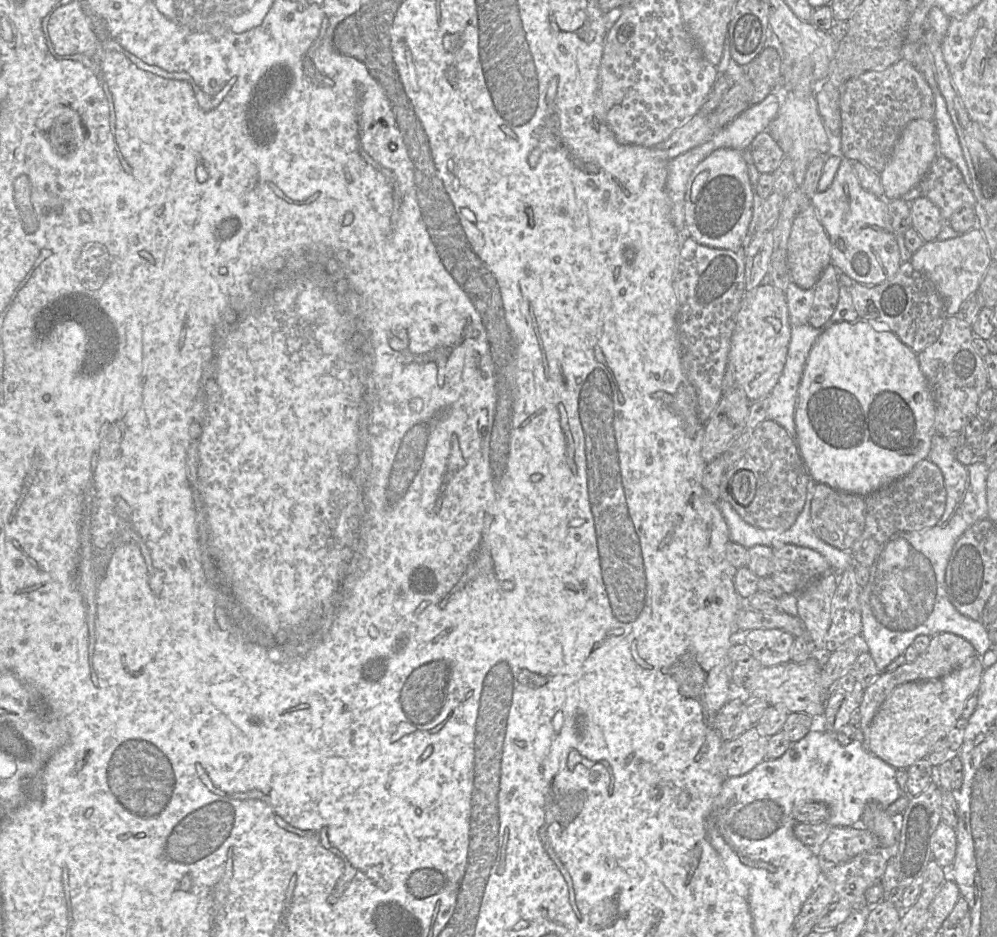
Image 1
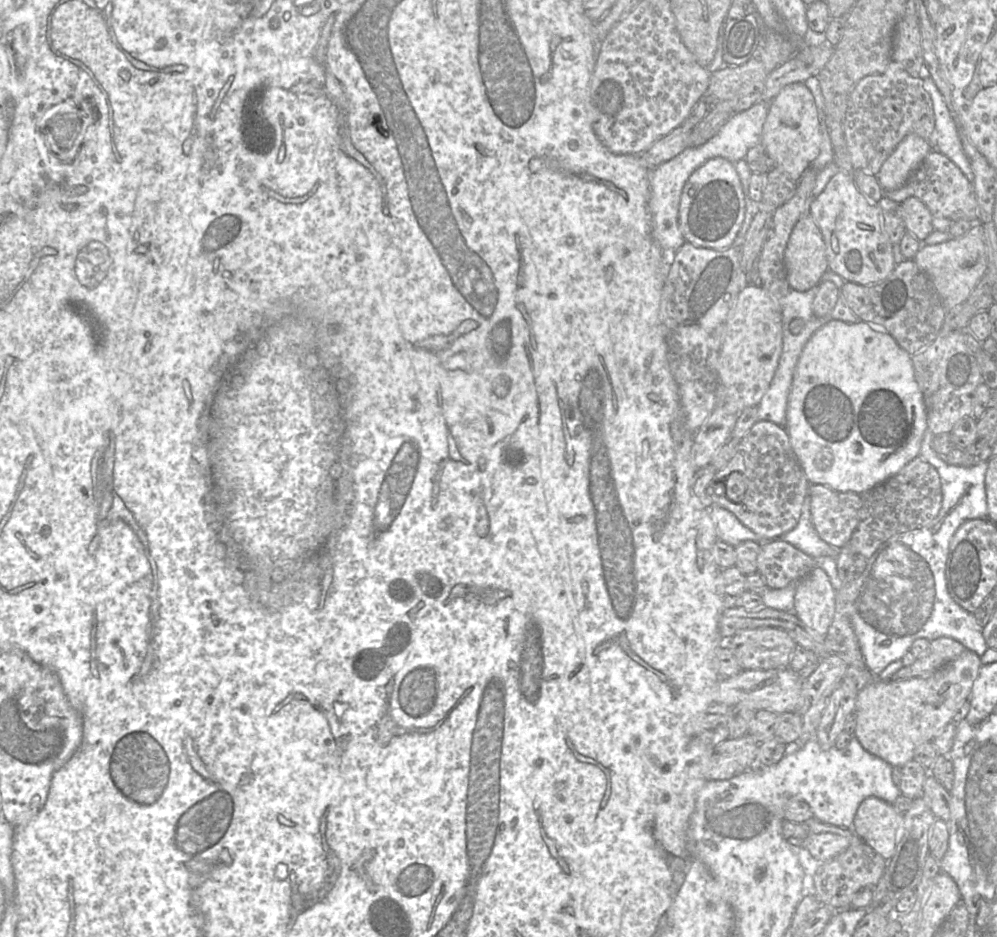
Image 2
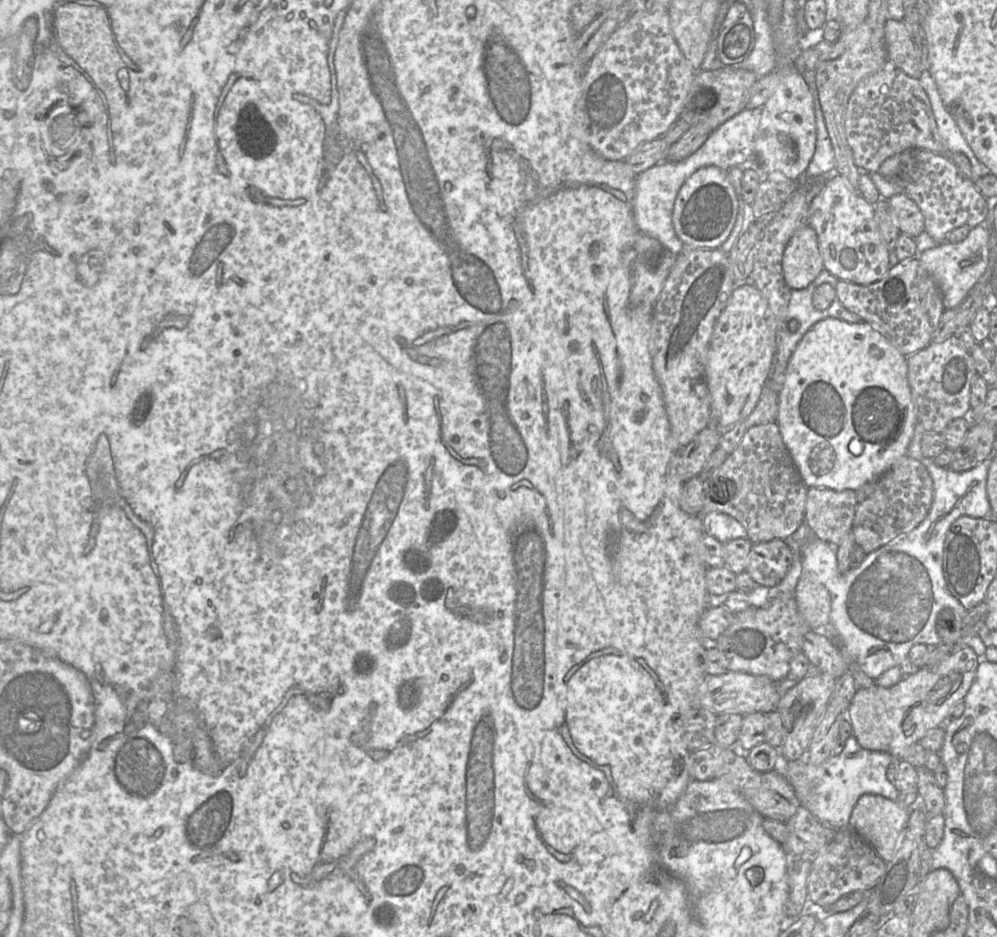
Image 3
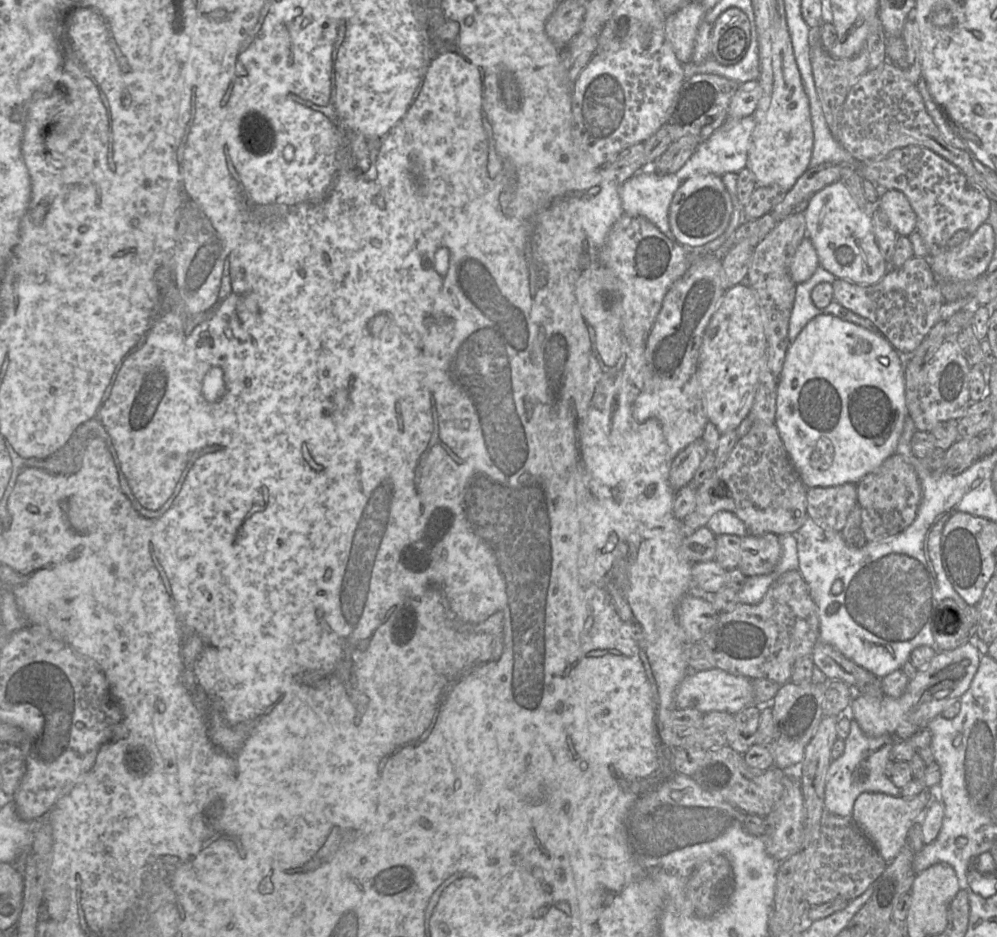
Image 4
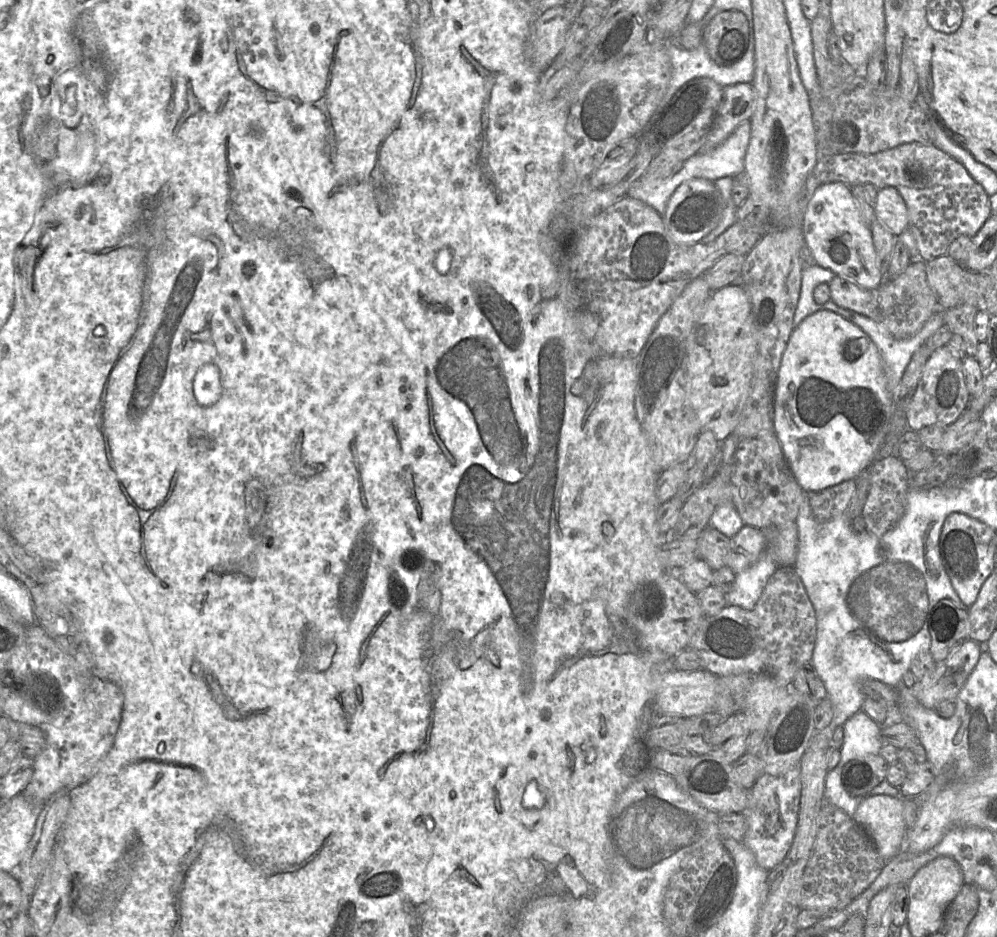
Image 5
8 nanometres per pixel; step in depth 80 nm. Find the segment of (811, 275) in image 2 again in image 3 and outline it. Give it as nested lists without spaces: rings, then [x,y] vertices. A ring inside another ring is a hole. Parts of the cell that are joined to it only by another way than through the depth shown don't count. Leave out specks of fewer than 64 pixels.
[[[806,224],[791,237],[784,250],[782,267],[790,289],[808,287],[824,269],[815,230]]]

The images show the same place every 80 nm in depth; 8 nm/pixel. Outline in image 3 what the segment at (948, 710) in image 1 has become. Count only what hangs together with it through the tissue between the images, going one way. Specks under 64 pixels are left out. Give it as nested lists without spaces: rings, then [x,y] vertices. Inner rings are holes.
[[[958,647],[936,665],[919,667],[915,673],[904,676],[892,687],[885,688],[875,683],[869,688],[858,689],[849,705],[849,714],[853,734],[859,744],[865,749],[885,751],[901,759],[909,746],[917,743],[929,730],[946,723],[948,715],[968,693],[981,660],[972,648]]]

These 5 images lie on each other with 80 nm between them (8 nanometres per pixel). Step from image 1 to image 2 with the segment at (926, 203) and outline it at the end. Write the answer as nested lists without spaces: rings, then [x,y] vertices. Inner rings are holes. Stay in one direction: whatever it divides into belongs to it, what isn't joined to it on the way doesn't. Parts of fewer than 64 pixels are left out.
[[[909,197],[900,203],[900,208],[906,232],[910,232],[919,241],[922,242],[934,231],[932,215],[921,200]]]

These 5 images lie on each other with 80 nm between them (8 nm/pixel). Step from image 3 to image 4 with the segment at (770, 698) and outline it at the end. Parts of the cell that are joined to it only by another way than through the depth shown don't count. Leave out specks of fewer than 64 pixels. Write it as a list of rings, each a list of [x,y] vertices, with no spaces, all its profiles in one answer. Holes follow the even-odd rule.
[[[718,668],[689,673],[681,681],[675,695],[675,707],[677,709],[693,708],[704,714],[716,711],[734,715],[753,704],[752,680]]]

